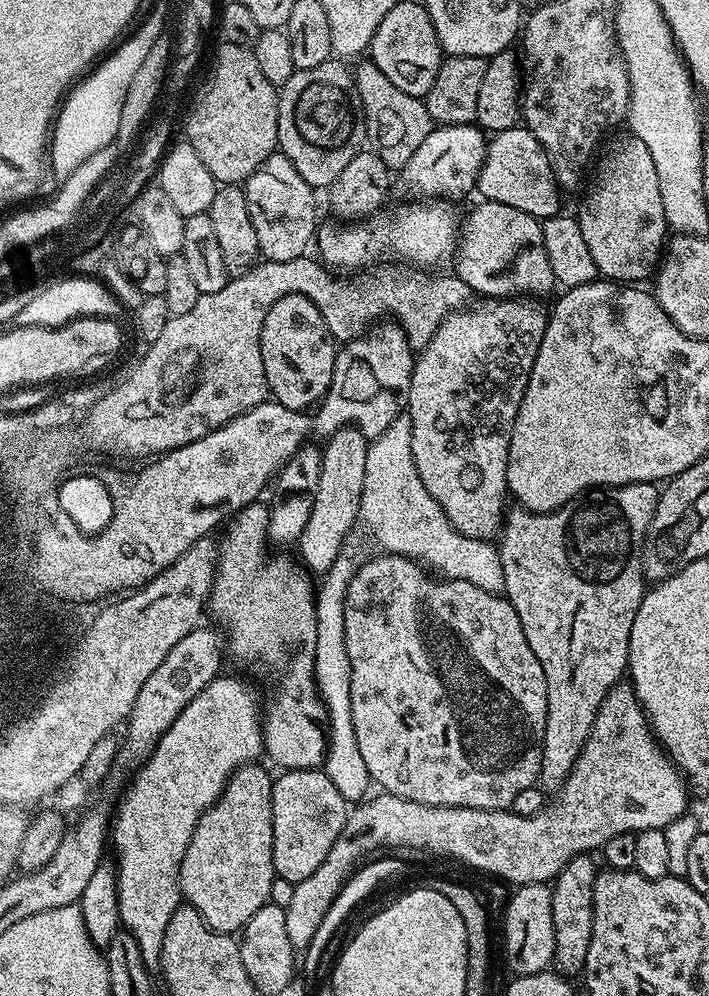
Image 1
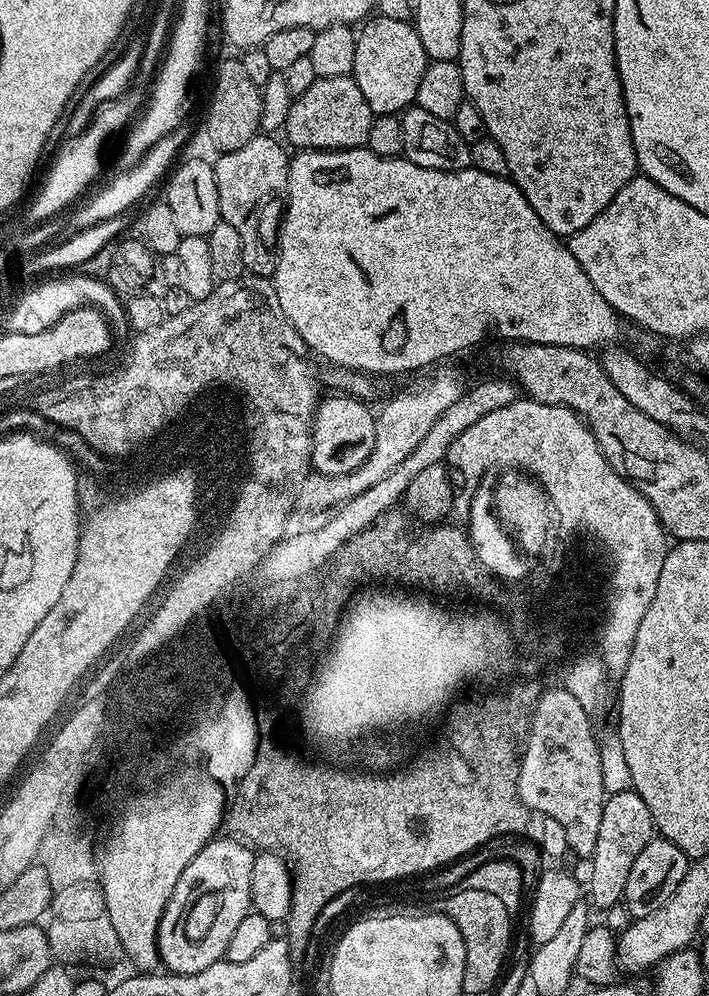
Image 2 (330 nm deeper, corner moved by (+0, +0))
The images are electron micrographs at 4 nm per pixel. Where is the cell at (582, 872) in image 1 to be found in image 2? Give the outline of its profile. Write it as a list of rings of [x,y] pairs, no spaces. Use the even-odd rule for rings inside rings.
[[[631,790],[608,796],[604,801],[602,822],[598,825],[598,842],[594,846],[594,854],[590,858],[592,877],[586,880],[586,892],[592,895],[590,904],[593,909],[603,910],[621,903],[626,890],[626,878],[630,878],[630,866],[634,866],[634,858],[642,851],[646,842],[654,839],[654,825],[650,810],[646,810],[646,802]]]

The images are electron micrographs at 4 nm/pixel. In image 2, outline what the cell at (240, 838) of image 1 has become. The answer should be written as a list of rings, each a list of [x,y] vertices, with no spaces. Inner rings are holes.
[[[213,838],[209,840],[208,845],[202,850],[198,850],[198,854],[186,866],[186,870],[182,870],[182,874],[176,883],[176,889],[172,891],[172,896],[168,899],[166,910],[160,919],[160,929],[156,931],[156,948],[160,951],[160,964],[163,965],[169,973],[178,976],[189,976],[190,974],[198,974],[202,970],[206,970],[206,966],[214,966],[214,962],[224,959],[226,954],[226,946],[230,946],[230,938],[234,934],[234,929],[242,922],[242,918],[246,918],[248,912],[253,911],[252,895],[250,894],[250,874],[252,873],[252,861],[254,852],[249,845],[235,838]]]

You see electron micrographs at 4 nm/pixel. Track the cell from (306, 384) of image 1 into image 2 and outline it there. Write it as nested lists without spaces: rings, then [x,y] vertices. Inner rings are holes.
[[[328,394],[319,401],[316,412],[312,418],[312,449],[311,449],[311,467],[321,476],[341,476],[355,472],[362,462],[370,454],[376,437],[376,422],[373,416],[367,410],[367,403],[363,400],[357,400],[355,396],[346,396],[343,394]]]

